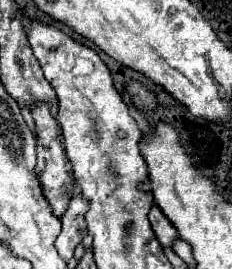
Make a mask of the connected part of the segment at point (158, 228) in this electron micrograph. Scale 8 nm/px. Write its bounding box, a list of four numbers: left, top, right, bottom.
[150,204,178,248]

